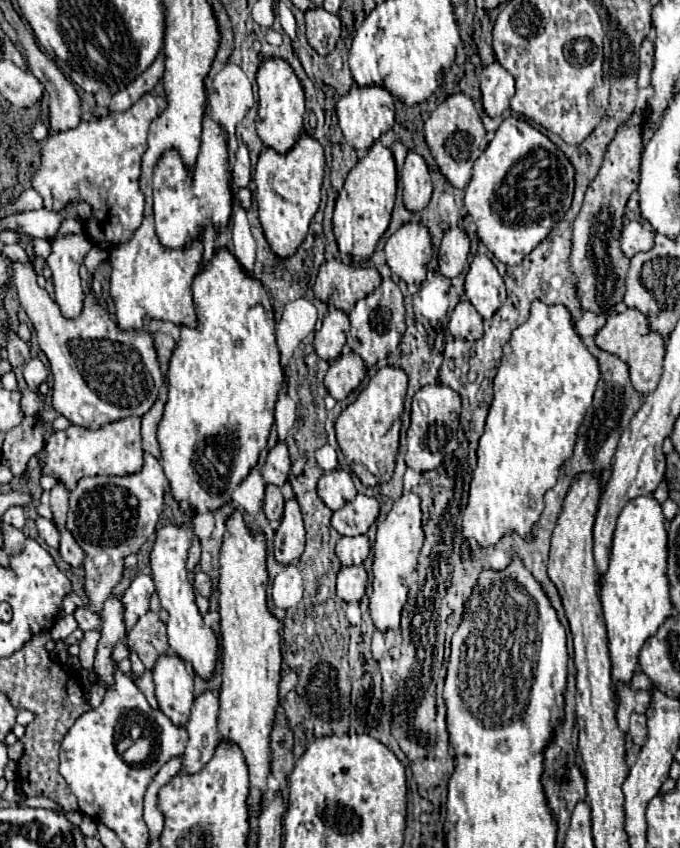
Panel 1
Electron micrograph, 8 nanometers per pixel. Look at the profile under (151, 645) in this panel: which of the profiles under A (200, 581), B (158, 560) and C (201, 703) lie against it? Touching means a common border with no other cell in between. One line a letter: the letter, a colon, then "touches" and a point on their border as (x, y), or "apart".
A: apart
B: touches (166, 638)
C: apart

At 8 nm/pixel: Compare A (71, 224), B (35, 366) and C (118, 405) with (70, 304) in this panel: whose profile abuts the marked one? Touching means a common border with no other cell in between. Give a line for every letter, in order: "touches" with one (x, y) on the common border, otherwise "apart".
A: touches (67, 234)
B: apart
C: touches (61, 311)

